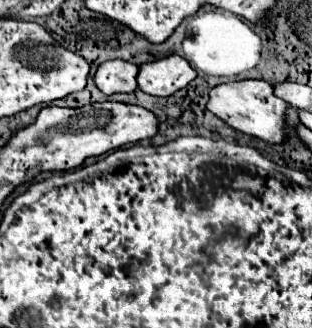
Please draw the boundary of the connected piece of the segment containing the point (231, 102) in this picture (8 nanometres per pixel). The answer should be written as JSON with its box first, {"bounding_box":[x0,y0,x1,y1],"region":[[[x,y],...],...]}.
{"bounding_box":[207,79,287,143],"region":[[[245,79],[237,83],[223,83],[209,91],[207,109],[221,117],[233,129],[259,137],[267,143],[281,143],[285,139],[285,109],[287,103],[273,95],[273,87],[261,79]]]}

